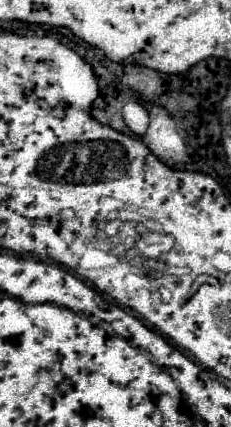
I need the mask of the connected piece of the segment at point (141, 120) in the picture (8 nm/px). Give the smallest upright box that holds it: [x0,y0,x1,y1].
[124,102,150,136]

